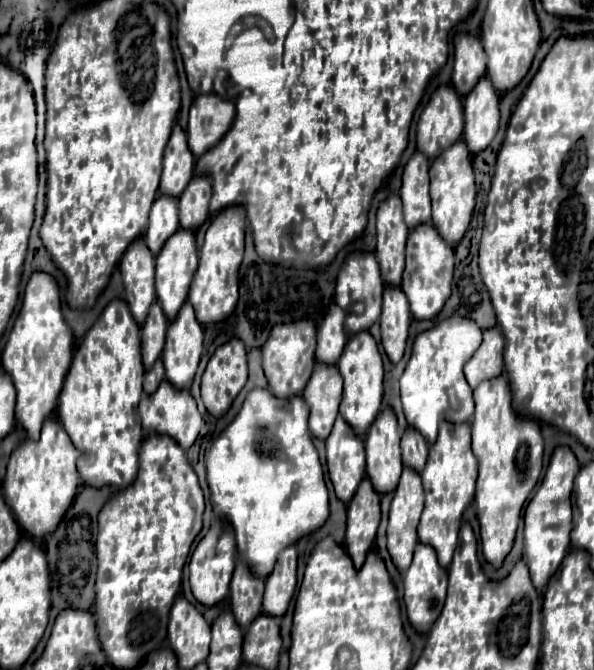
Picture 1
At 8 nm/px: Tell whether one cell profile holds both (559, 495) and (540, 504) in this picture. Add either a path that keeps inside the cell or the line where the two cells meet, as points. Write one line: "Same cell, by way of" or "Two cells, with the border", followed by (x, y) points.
Same cell, by way of (540, 503)

